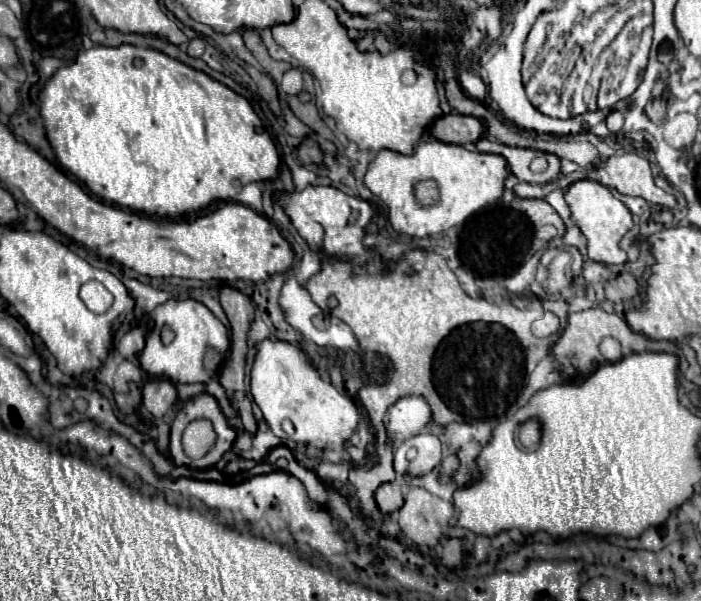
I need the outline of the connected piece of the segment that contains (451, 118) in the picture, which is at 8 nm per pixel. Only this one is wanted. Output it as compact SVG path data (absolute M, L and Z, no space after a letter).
M449 113L431 125L431 133L443 143L477 143L485 135L485 125L477 117Z

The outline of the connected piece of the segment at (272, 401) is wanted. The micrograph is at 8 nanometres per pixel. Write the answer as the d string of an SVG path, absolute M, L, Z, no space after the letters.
M265 339L257 347L251 373L251 393L275 435L279 435L279 423L291 419L295 425L295 435L291 439L295 443L309 443L321 451L347 451L347 437L357 431L361 421L359 407L349 395L323 381L299 347L277 339Z

